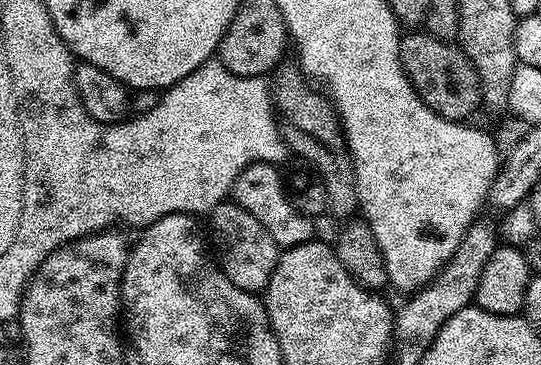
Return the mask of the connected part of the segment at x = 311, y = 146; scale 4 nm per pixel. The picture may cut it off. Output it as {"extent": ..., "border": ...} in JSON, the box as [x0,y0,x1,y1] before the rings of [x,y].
{"extent":[271,64,359,223],"border":[[[282,64],[271,77],[273,108],[286,146],[292,152],[294,149],[303,160],[310,161],[321,176],[318,177],[319,184],[323,187],[323,191],[327,191],[325,213],[333,216],[337,223],[344,223],[359,209],[353,161],[349,158],[345,134],[341,132],[341,123],[337,120],[332,105],[318,90],[317,94],[312,88],[316,89],[296,64]]]}

